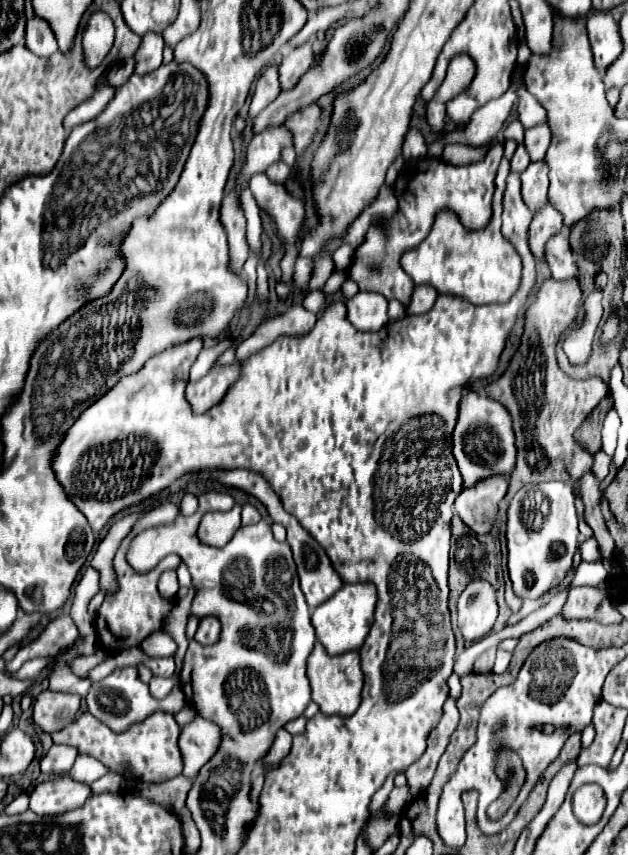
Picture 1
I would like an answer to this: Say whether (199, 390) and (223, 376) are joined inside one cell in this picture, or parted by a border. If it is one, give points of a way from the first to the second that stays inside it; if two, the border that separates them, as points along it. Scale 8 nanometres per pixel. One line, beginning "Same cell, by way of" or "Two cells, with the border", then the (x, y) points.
Same cell, by way of (202, 386)

